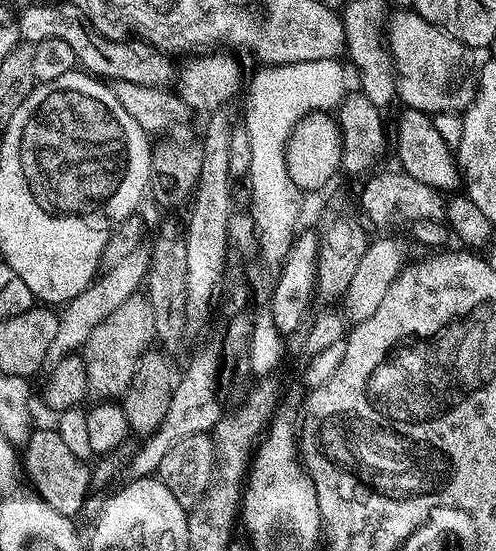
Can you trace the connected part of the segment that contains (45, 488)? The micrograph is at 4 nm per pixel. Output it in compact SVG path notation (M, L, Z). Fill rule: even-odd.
M36 427L22 449L21 468L22 471L23 468L27 471L27 476L35 487L32 488L34 495L53 506L53 510L57 510L62 516L78 517L78 512L87 500L87 492L92 491L91 468L88 461L77 458L77 454L73 454L73 450L65 446L65 438L61 438L59 431L54 427Z

